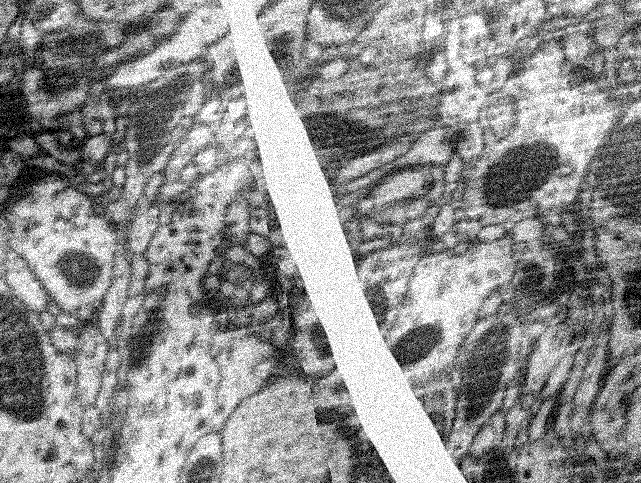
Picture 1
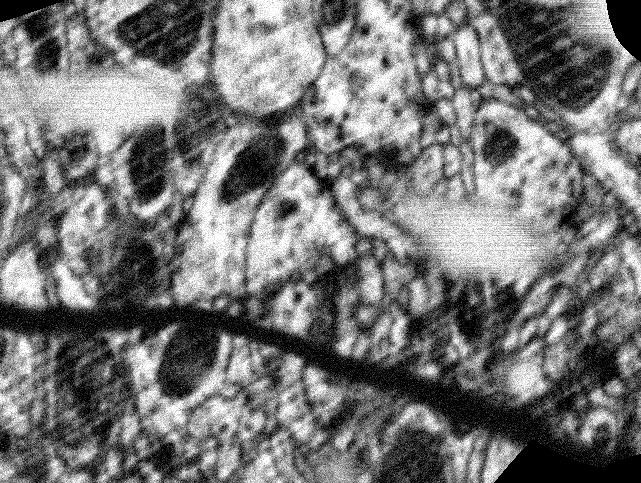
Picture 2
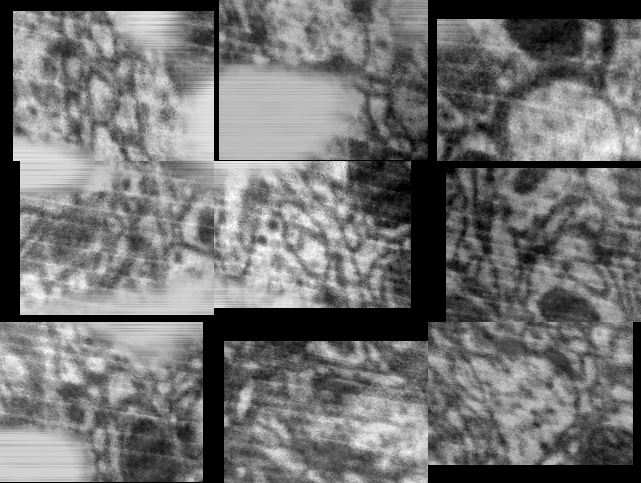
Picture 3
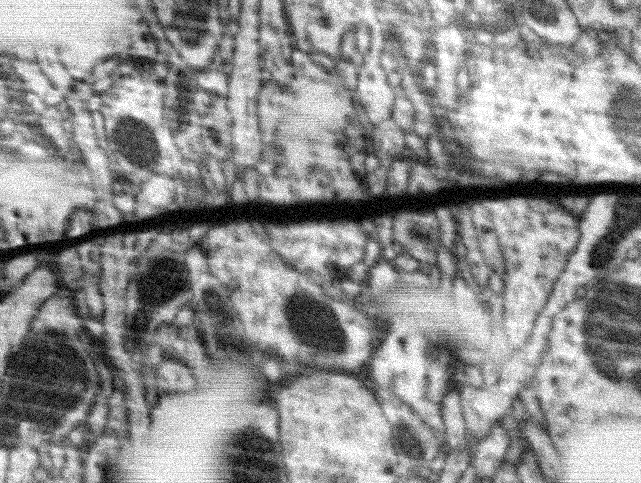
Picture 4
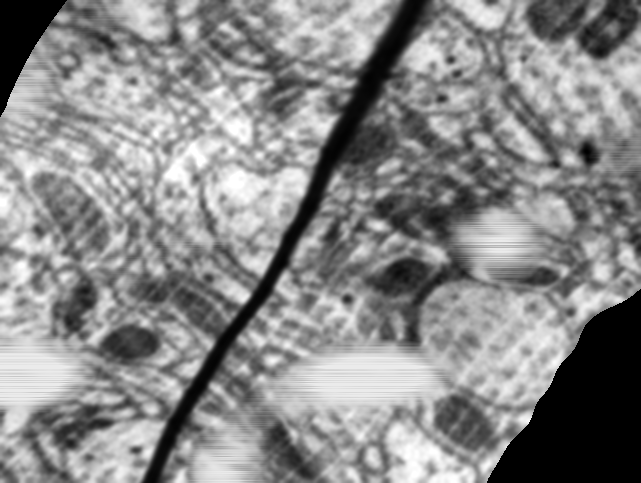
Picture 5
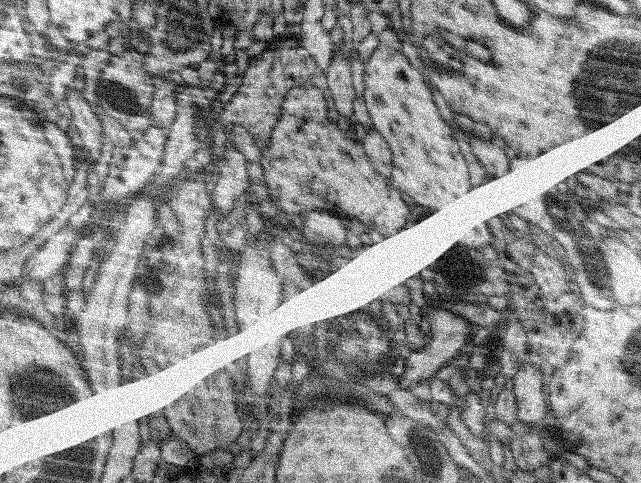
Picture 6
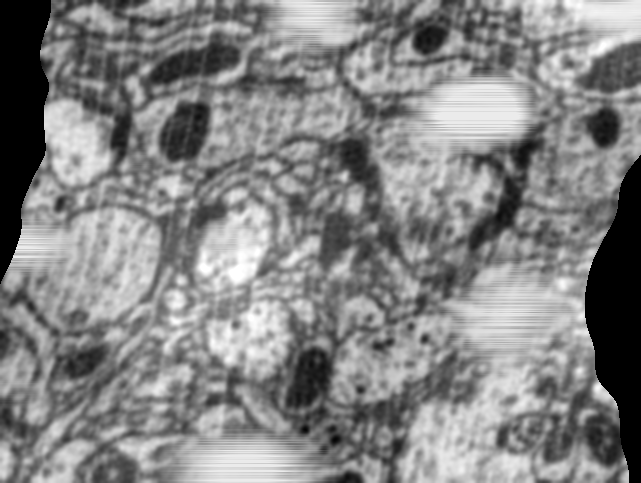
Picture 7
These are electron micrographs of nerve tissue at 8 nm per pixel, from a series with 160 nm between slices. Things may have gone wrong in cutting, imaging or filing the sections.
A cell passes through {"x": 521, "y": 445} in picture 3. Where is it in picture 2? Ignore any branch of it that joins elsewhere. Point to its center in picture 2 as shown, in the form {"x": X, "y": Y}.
{"x": 523, "y": 176}

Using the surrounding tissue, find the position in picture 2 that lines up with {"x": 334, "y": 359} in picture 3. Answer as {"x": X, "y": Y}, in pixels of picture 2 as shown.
{"x": 587, "y": 426}

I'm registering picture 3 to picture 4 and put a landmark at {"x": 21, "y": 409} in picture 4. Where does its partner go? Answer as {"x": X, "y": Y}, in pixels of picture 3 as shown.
{"x": 38, "y": 266}

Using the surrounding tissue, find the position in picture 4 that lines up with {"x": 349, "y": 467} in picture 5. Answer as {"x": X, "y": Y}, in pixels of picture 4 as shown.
{"x": 146, "y": 374}

